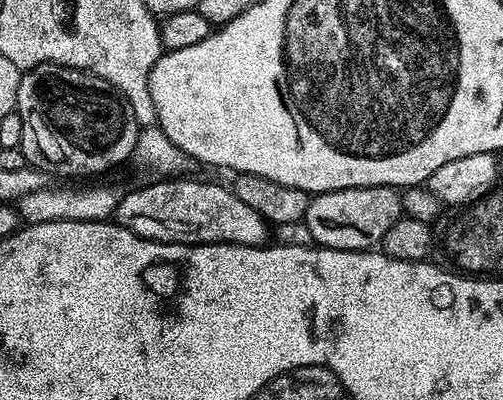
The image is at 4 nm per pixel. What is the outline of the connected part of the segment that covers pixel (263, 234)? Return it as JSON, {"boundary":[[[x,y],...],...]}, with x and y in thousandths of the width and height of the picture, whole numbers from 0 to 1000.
{"boundary":[[[378,445],[372,455],[306,455],[300,465],[282,465],[276,475],[266,475],[260,485],[250,485],[235,505],[223,535],[225,553],[237,565],[245,565],[250,575],[258,575],[270,590],[280,595],[300,595],[304,605],[364,605],[370,615],[412,615],[423,605],[443,605],[445,610],[469,610],[471,615],[525,615],[531,613],[533,598],[539,593],[539,568],[509,530],[501,530],[501,520],[493,520],[493,510],[483,510],[477,490],[465,485],[463,473],[431,465],[425,455],[392,455],[390,448]]]}

